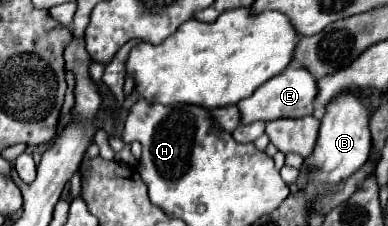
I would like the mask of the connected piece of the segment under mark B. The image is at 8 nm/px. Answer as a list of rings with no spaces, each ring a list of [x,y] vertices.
[[[354,93],[340,95],[336,101],[326,105],[326,115],[320,125],[318,143],[308,159],[304,159],[300,167],[300,175],[296,185],[300,191],[306,191],[308,185],[336,185],[348,179],[356,169],[360,169],[368,161],[370,153],[370,129],[368,129],[368,99],[356,99]]]

